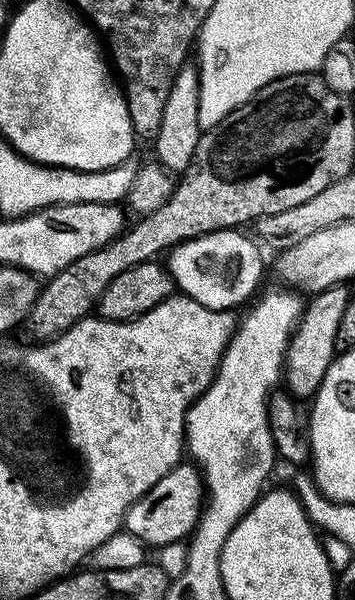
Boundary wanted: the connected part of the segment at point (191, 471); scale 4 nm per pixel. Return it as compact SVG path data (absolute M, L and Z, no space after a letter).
M181 463L166 475L162 475L162 479L158 479L158 483L154 483L154 487L150 487L150 491L142 495L142 499L138 499L128 508L123 528L148 547L159 547L175 541L183 542L191 538L193 529L199 523L205 500L203 472L197 469L195 464Z

